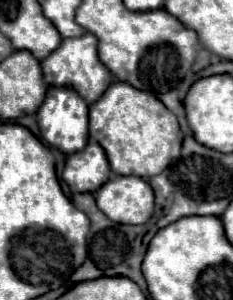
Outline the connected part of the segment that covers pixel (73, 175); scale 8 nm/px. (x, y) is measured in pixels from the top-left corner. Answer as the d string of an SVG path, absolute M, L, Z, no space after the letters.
M88 142L84 150L70 154L62 172L62 178L72 192L96 192L108 176L110 164L106 152L96 142Z

